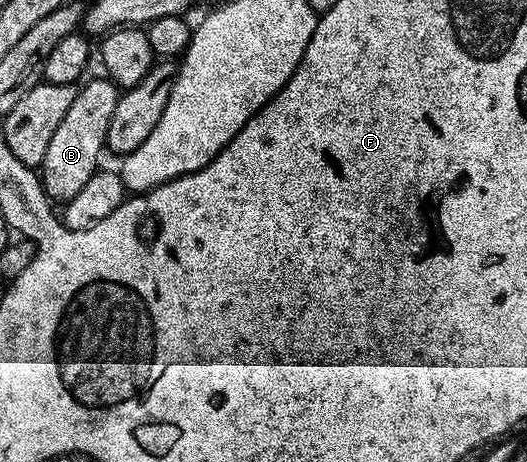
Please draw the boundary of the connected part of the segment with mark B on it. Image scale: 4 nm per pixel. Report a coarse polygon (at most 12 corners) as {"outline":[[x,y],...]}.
{"outline":[[79,87],[53,132],[43,192],[65,205],[100,170],[121,89]]}

